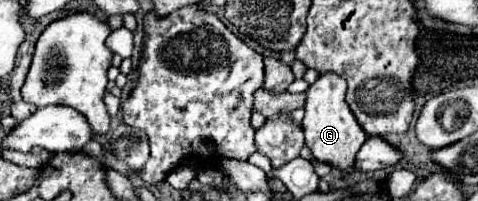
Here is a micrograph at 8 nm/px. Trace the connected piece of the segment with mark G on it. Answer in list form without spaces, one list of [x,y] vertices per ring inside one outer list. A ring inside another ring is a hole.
[[[320,75],[320,79],[306,91],[306,115],[302,119],[302,129],[306,135],[306,145],[316,161],[350,173],[354,169],[356,153],[366,141],[366,131],[362,131],[362,127],[346,107],[344,97],[346,81],[340,75]]]

